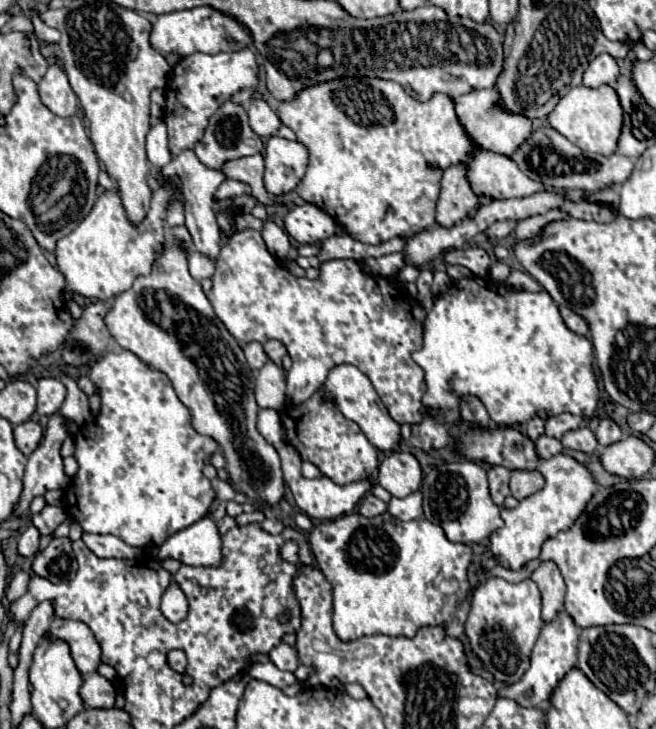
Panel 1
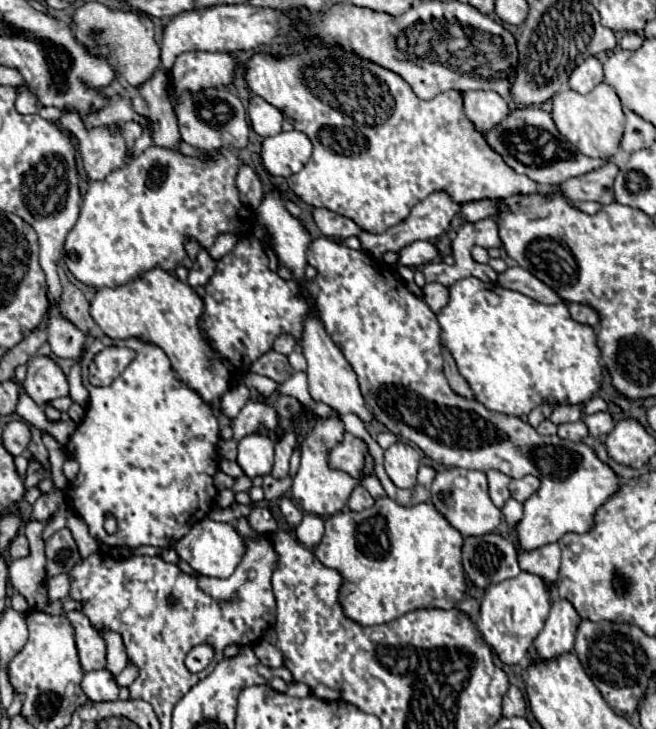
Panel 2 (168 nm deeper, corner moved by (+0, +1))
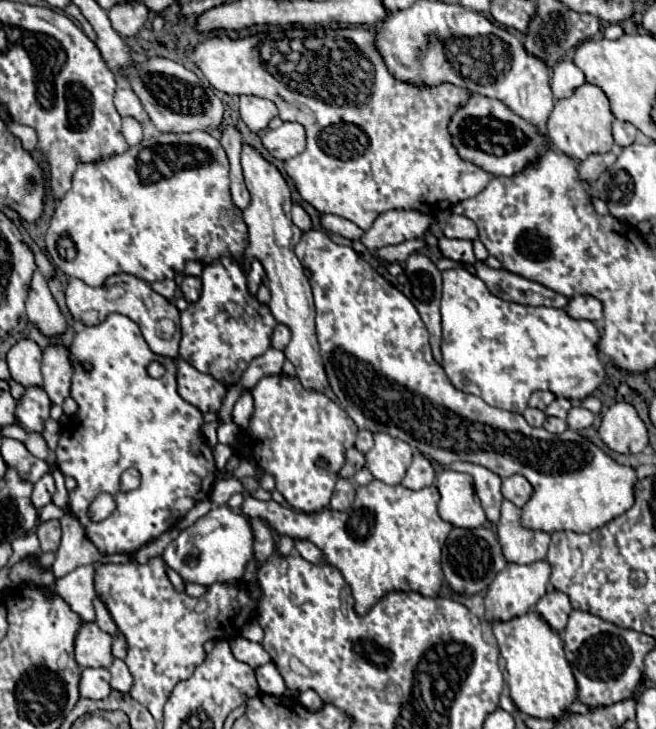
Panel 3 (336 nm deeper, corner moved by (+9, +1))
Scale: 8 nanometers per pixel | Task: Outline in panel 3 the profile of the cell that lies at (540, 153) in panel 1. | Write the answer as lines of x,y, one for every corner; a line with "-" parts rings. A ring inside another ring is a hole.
474,93
468,105
458,109
452,117
450,133
460,157
472,161
496,177
512,177
522,173
528,169
528,165
536,165
536,161
540,161
540,157
552,149
552,141
542,135
536,125
524,121
524,117
518,113
512,113
512,109
508,109
502,101

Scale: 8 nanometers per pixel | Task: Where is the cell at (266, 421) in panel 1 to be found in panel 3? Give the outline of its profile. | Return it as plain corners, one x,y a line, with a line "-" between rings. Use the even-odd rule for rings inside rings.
232,421
222,423
222,425
218,427
218,441
220,441
222,445
234,445
234,443
236,443
236,435
238,435
238,427
236,427
236,423
232,423

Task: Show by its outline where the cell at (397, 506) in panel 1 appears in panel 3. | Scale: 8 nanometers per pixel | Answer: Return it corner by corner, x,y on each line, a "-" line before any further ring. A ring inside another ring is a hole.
414,453
414,459
412,459
412,463
406,471
406,477
404,477
404,487
418,491
418,489
424,489
432,483
434,483
432,463
422,453

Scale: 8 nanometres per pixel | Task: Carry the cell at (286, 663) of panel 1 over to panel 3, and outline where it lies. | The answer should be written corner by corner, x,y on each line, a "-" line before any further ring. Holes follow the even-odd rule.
234,637
230,639
230,647
232,647
232,653
238,661
244,661
248,663
252,669
260,667
260,665
266,665
270,661
270,655
262,649
260,643
252,643
244,637

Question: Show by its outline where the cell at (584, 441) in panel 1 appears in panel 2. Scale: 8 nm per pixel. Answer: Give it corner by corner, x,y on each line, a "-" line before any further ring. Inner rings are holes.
575,421
575,423
559,425
559,433
557,435
561,439
569,439
569,441
583,441
589,435
589,431
585,429
583,421

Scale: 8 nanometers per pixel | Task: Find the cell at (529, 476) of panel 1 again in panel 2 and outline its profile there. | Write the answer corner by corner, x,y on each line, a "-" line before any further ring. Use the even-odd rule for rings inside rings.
525,475
525,477
521,477
521,479
513,479
511,485
509,485
511,497
517,499
519,503
527,501
537,489
539,489
539,479
533,477
533,475

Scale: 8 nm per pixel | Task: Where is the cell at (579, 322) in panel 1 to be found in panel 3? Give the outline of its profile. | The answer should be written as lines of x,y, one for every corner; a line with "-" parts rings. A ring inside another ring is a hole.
590,295
574,297
566,305
566,313
572,319
588,319
592,323
600,323
600,319
602,319
602,303
598,299
594,299
594,297
590,297

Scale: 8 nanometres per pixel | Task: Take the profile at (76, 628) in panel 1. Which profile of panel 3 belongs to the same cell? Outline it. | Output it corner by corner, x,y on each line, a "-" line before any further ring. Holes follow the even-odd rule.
82,623
78,629
78,635
76,635
76,641
74,641
76,663
80,667
108,667
112,661
110,647
112,647
112,637
108,633
100,631
96,623

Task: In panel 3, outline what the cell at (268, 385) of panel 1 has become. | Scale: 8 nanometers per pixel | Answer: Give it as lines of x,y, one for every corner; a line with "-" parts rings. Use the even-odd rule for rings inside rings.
178,359
178,393
202,413
216,413
226,397
226,387
214,377
198,373
192,365

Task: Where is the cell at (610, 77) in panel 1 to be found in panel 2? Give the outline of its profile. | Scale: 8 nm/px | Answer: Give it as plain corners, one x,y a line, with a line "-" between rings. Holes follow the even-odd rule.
587,57
569,75
569,87
577,93
589,93
601,81
603,81
603,73
601,73
601,61
597,57

